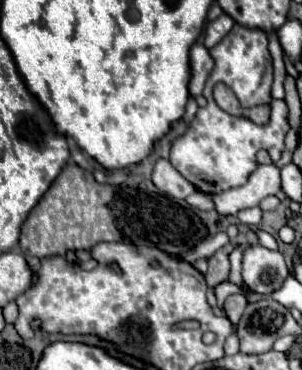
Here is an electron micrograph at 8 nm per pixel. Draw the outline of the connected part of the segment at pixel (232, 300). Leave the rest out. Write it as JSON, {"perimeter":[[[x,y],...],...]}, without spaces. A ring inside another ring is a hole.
{"perimeter":[[[229,295],[229,297],[227,297],[227,301],[225,301],[225,311],[227,311],[231,323],[237,323],[237,321],[239,321],[239,317],[241,317],[243,311],[245,311],[245,307],[247,307],[245,295]]]}

